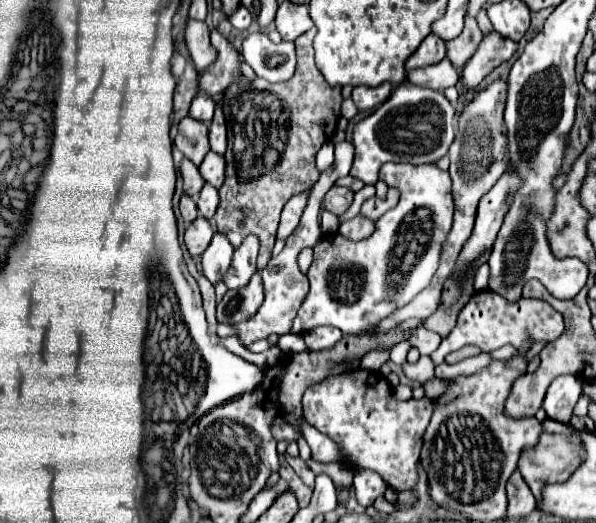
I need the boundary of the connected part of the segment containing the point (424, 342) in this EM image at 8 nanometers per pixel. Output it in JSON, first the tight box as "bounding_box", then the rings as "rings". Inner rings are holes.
{"bounding_box":[407,325,441,355],"rings":[[[419,325],[419,327],[411,329],[411,335],[407,341],[411,343],[411,347],[417,347],[421,355],[431,355],[439,347],[441,337],[435,331],[429,331],[423,325]]]}

